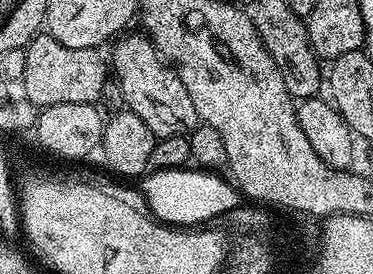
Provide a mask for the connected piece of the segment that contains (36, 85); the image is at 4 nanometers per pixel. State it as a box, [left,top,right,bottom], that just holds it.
[24,32,110,108]

